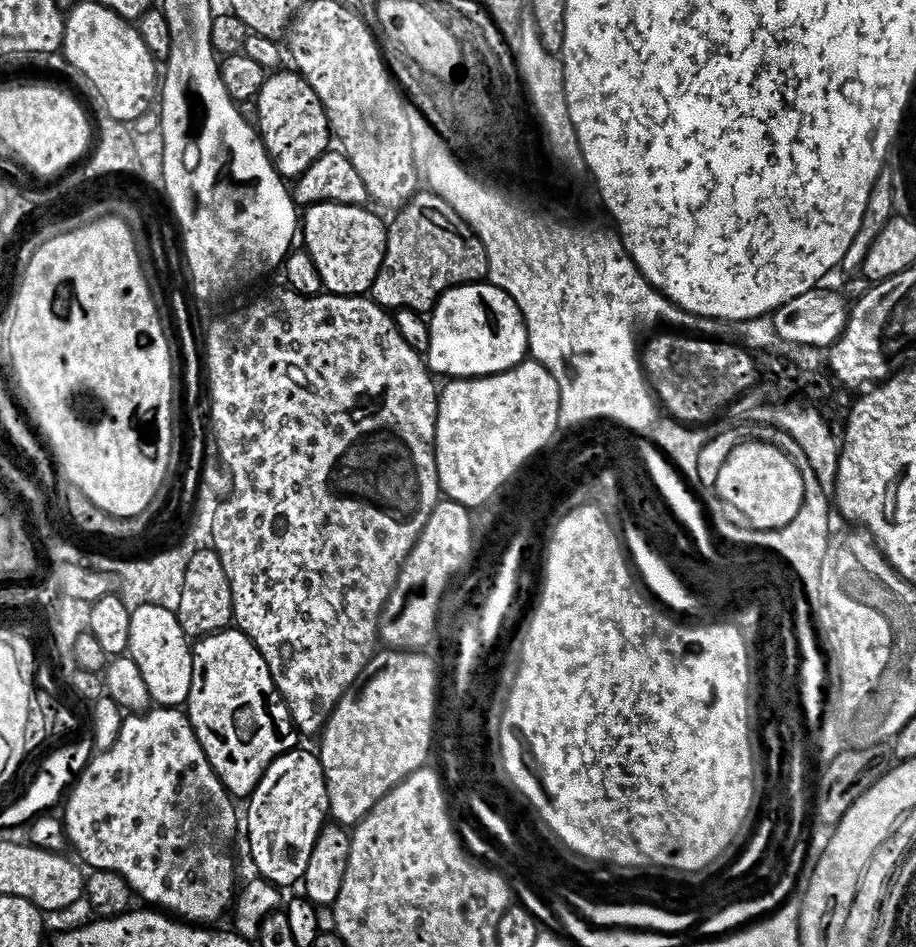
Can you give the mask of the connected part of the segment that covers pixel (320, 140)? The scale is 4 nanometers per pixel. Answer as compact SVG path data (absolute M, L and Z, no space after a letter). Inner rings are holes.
M284 71L269 75L268 81L256 95L255 123L258 125L259 139L265 152L272 157L276 171L285 178L298 178L319 156L329 151L331 144L328 143L333 143L334 137L328 126L327 112L318 94L298 71Z

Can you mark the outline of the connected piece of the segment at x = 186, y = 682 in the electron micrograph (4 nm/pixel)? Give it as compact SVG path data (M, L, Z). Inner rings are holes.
M139 605L131 611L128 627L128 652L141 671L151 701L159 707L180 708L189 698L193 685L193 645L179 625L176 613L156 605Z

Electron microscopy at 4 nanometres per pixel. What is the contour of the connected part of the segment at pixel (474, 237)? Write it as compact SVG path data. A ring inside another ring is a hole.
M422 190L395 215L396 222L389 225L383 268L370 293L377 304L375 313L385 326L394 324L386 308L392 308L394 312L411 310L426 314L448 289L481 283L487 277L489 260L485 244L478 233L464 221L450 215L447 208L443 197L433 191Z

